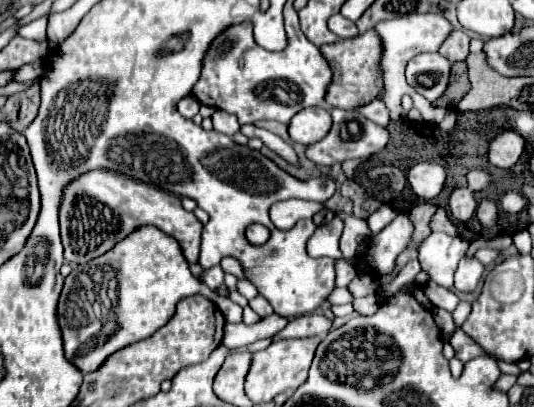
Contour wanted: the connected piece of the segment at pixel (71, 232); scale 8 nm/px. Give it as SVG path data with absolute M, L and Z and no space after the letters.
M107 169L87 171L79 175L79 179L73 179L63 191L59 205L59 227L65 261L69 263L87 263L103 255L117 241L127 237L137 225L155 225L173 235L181 243L187 261L197 263L203 223L181 207L181 199L177 195Z

